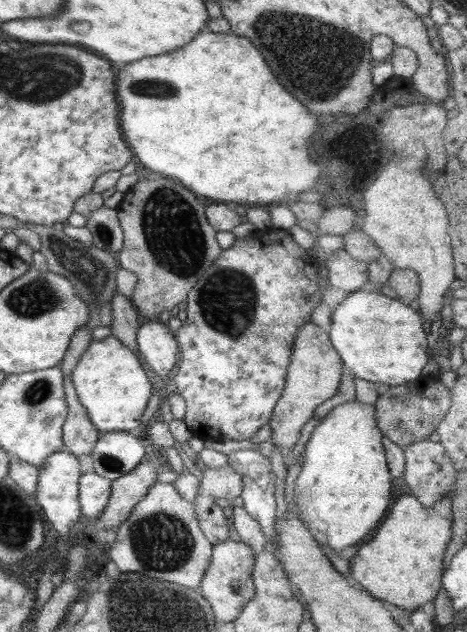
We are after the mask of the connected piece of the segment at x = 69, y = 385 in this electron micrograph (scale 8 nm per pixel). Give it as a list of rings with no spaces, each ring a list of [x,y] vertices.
[[[71,376],[64,378],[63,386],[68,415],[63,425],[62,441],[66,451],[79,459],[83,473],[92,472],[94,462],[91,455],[100,432],[88,417],[86,408],[79,402]]]

